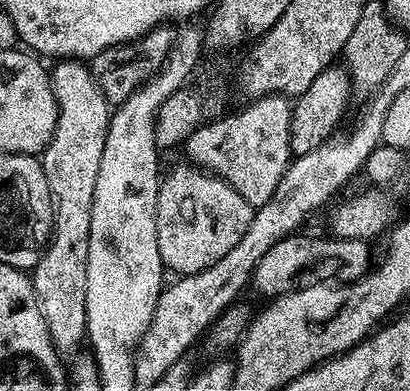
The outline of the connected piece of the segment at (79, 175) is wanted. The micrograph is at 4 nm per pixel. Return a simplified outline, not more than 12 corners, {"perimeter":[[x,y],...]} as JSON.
{"perimeter":[[81,59],[52,66],[39,160],[53,235],[31,271],[58,354],[86,340],[87,243],[111,106]]}

